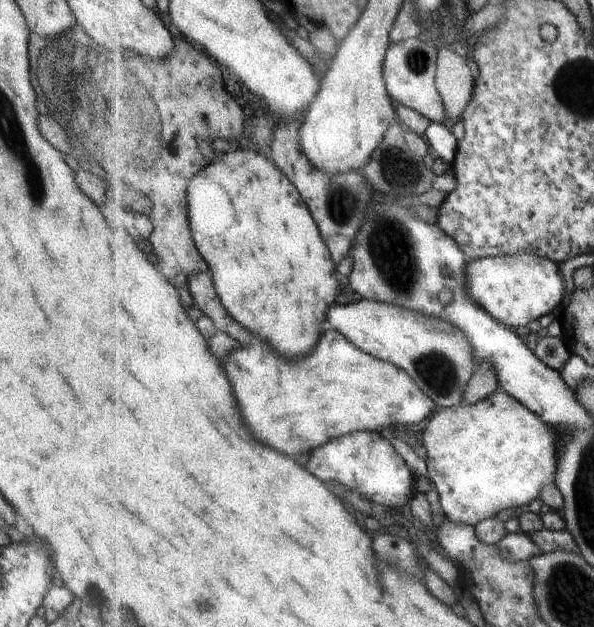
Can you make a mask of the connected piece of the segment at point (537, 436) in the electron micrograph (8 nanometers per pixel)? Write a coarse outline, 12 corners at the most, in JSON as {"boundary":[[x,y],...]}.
{"boundary":[[501,388],[422,442],[449,520],[529,506],[565,436]]}

